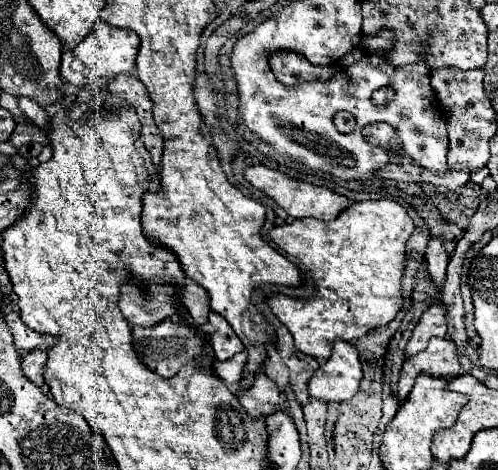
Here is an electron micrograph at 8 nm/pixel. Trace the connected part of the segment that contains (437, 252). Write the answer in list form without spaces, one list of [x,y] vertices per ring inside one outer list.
[[[430,239],[428,241],[428,249],[426,249],[426,261],[428,261],[428,271],[430,277],[434,281],[436,287],[440,287],[444,283],[446,277],[446,265],[448,265],[448,253],[442,245],[440,239]]]

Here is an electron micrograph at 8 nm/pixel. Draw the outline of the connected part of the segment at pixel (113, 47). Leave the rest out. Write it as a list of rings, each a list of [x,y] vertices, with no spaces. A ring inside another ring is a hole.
[[[98,21],[84,41],[80,41],[74,49],[62,53],[60,75],[70,85],[86,87],[102,77],[112,79],[118,73],[130,73],[134,69],[138,49],[140,49],[140,39],[136,33],[132,33],[130,29],[118,29],[104,21]]]

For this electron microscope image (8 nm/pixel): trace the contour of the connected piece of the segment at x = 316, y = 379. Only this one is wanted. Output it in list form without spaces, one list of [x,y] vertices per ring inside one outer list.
[[[336,341],[330,359],[320,365],[308,383],[308,393],[320,401],[348,401],[356,395],[362,381],[358,349],[352,343]]]

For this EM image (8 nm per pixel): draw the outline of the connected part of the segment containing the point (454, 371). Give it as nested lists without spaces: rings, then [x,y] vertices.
[[[430,339],[428,347],[406,359],[402,373],[400,373],[400,383],[398,383],[398,399],[404,401],[420,373],[426,375],[444,375],[444,377],[456,377],[460,375],[460,363],[458,363],[458,353],[454,349],[454,341],[450,339]]]

